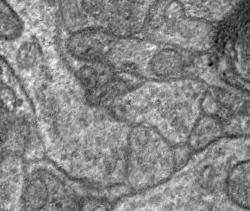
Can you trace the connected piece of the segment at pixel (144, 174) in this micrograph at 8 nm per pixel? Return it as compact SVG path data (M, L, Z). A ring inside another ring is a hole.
M135 125L129 134L126 182L134 192L141 192L166 180L176 170L174 148L154 129L145 125Z

